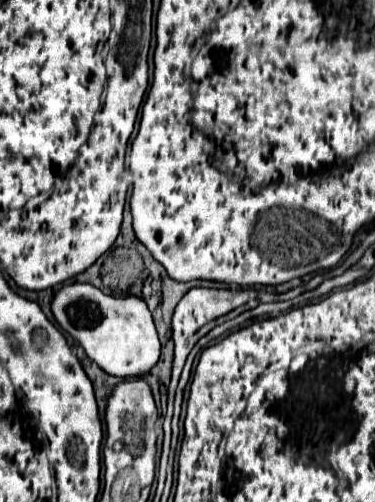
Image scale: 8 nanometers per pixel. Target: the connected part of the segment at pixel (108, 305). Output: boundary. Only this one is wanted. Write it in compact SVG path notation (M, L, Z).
M69 283L55 293L51 311L61 329L79 341L87 357L113 377L137 377L147 373L159 359L161 343L151 319L151 311L141 297L115 297L105 295L91 283Z

